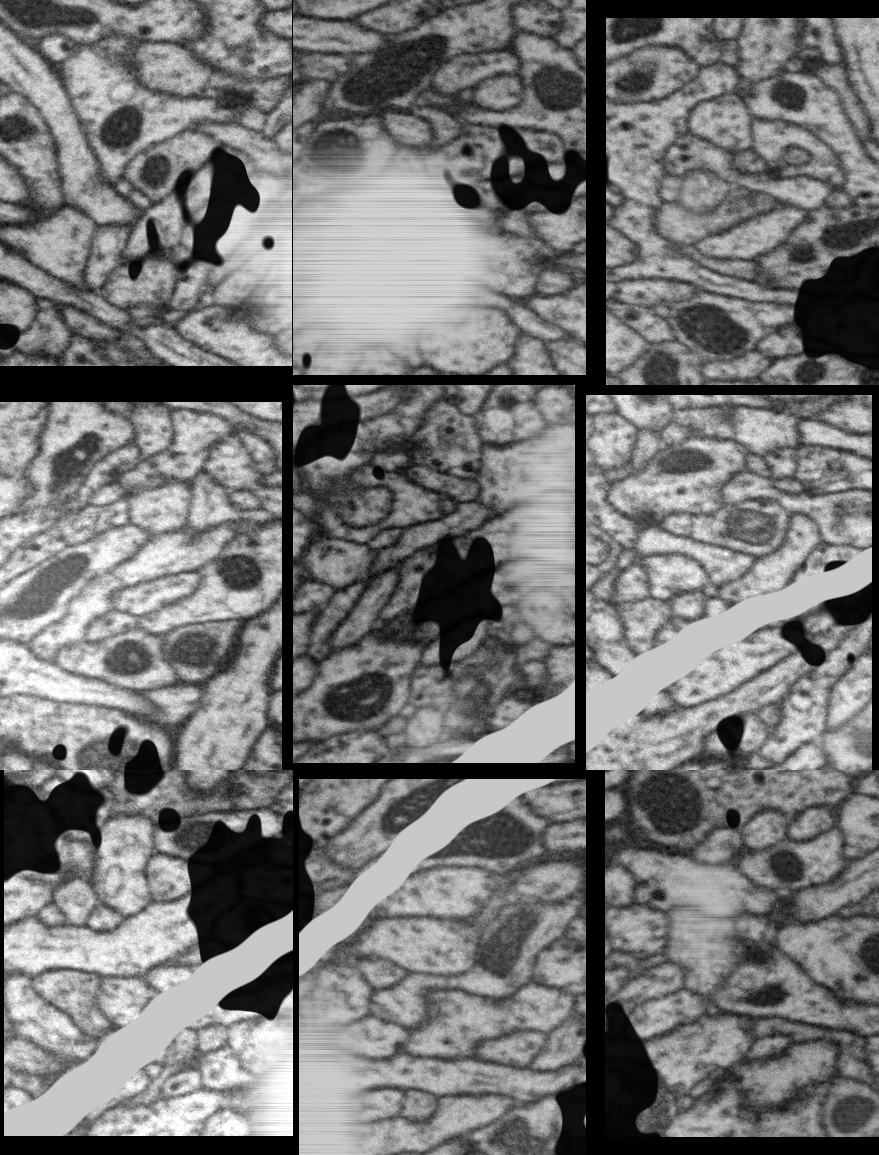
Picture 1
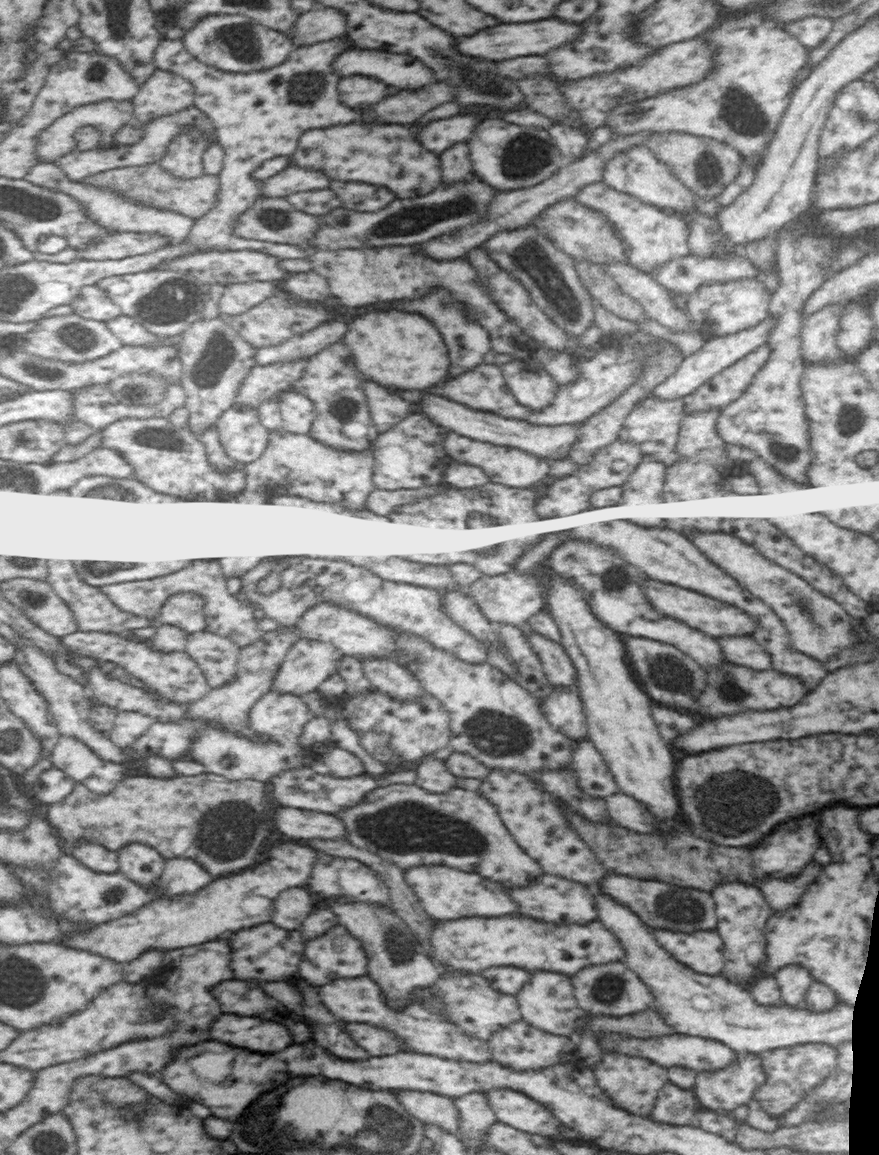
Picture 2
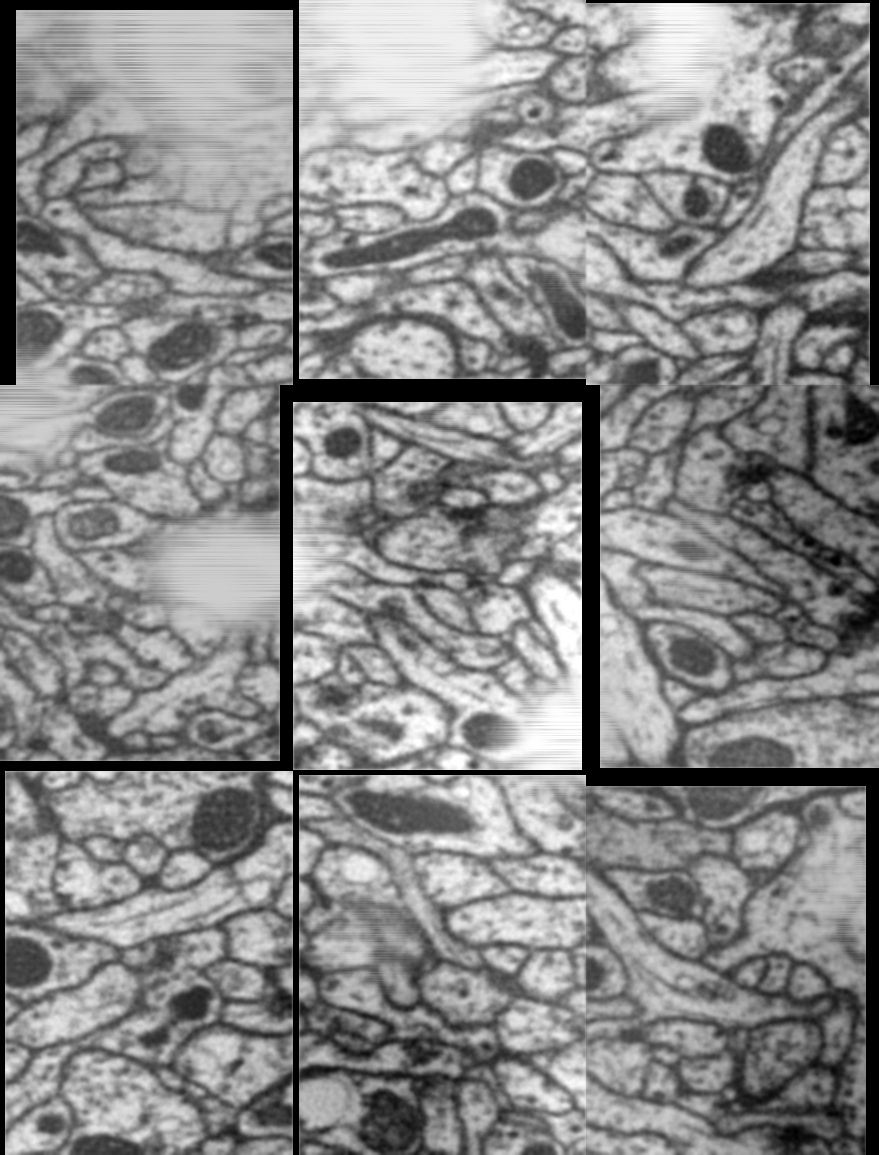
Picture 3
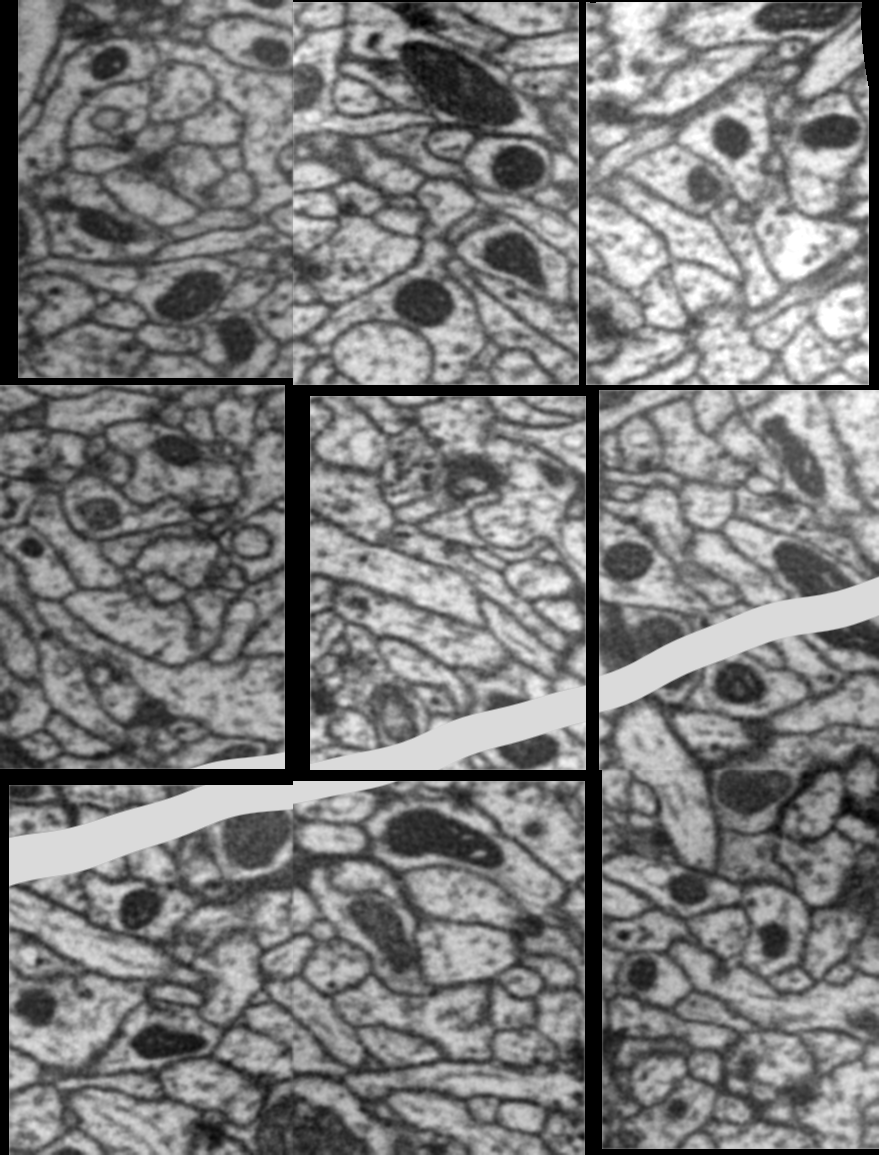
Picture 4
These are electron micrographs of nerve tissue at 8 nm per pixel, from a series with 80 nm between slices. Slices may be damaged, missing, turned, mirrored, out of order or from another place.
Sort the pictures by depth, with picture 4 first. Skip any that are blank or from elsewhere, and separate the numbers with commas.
4, 1, 2, 3

